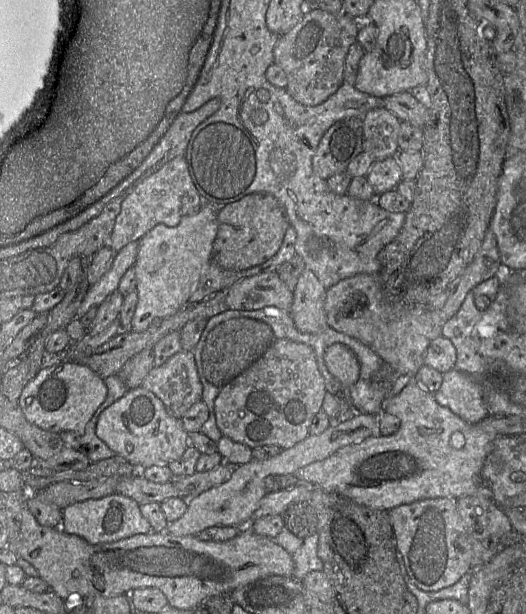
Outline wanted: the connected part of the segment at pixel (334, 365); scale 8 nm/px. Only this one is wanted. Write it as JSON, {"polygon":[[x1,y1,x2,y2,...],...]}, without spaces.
{"polygon":[[336,343,325,353,328,370,338,378,344,386,352,386,359,378,360,365,355,353,346,345]]}

